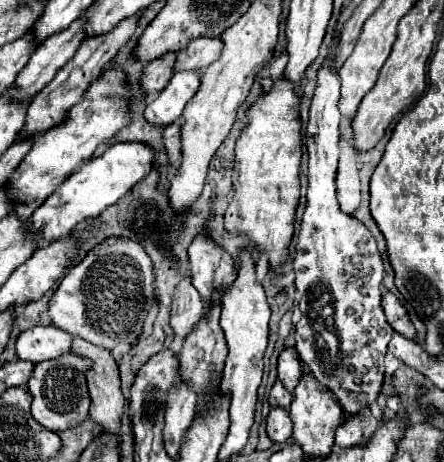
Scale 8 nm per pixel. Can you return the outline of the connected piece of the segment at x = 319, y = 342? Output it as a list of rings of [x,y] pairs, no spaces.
[[[337,33],[329,47],[329,57],[317,73],[319,85],[315,89],[311,109],[309,109],[309,125],[307,125],[307,151],[309,151],[309,187],[307,187],[307,205],[301,219],[297,251],[295,251],[295,289],[301,293],[301,319],[295,323],[295,349],[301,361],[309,367],[315,379],[325,385],[339,401],[339,405],[349,413],[359,413],[373,399],[377,399],[383,375],[385,375],[385,351],[391,341],[393,329],[387,323],[381,307],[383,297],[383,277],[385,269],[369,229],[351,215],[345,215],[339,209],[335,197],[335,173],[339,161],[339,77],[333,69],[333,55],[337,51]]]

